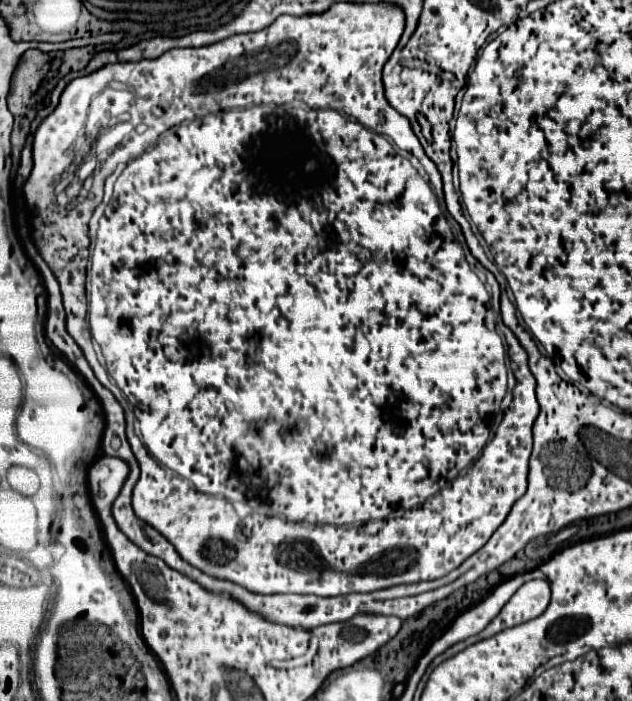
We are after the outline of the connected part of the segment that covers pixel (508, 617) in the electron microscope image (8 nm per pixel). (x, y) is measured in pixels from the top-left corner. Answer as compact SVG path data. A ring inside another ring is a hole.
M529 580L511 596L511 600L497 614L497 618L493 622L489 622L485 630L481 630L479 634L465 640L463 646L475 644L483 638L489 638L489 636L505 630L505 628L511 628L511 626L523 624L527 620L533 620L539 614L543 614L547 606L549 606L549 582Z

